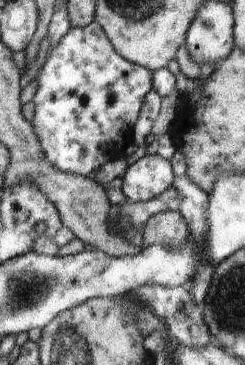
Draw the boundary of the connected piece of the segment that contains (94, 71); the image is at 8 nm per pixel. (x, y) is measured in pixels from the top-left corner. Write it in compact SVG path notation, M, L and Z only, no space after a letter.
M96 20L89 23L86 27L71 27L61 41L48 51L46 61L44 61L44 64L39 69L38 76L34 79L36 82L36 93L34 93L31 102L35 108L31 123L33 124L33 130L38 138L45 161L51 163L57 170L68 172L72 175L80 174L87 178L97 179L96 173L98 173L102 165L108 161L118 159L132 148L134 130L137 119L141 115L140 107L143 106L142 103L145 103L145 95L153 88L152 74L149 69L135 63L130 63L129 60L118 55L111 41L106 37L102 26Z

